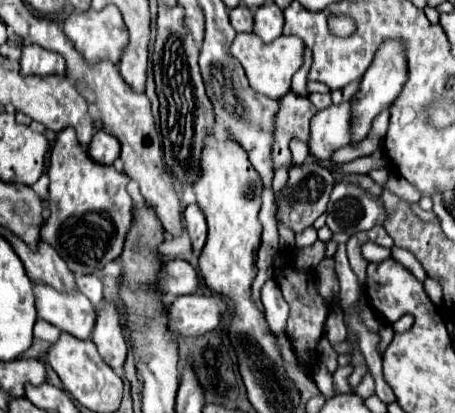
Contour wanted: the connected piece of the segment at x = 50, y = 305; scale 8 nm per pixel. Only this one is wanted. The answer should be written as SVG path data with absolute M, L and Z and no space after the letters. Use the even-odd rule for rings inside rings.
M34 283L34 297L40 319L78 339L90 339L96 311L86 295L82 295L78 289L56 291L50 285Z

